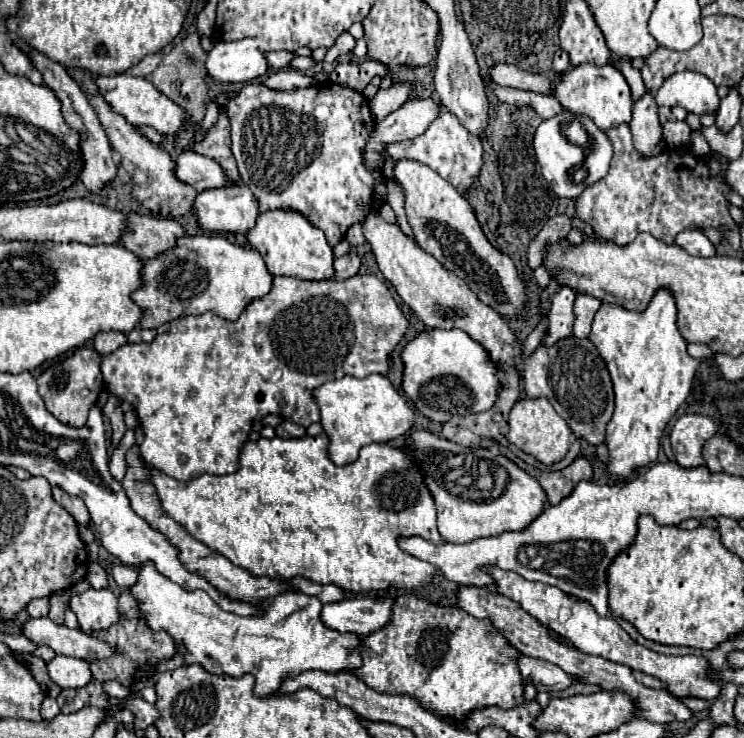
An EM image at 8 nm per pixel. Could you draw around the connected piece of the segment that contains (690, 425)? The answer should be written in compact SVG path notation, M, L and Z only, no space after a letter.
M684 414L676 420L670 432L674 462L686 468L704 464L704 444L714 434L718 434L718 422L704 414Z

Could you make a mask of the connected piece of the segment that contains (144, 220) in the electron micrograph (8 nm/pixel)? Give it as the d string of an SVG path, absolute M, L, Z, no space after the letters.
M128 214L128 228L120 244L134 252L140 260L150 260L166 250L172 250L178 236L186 236L186 232L176 220L154 218L148 214Z

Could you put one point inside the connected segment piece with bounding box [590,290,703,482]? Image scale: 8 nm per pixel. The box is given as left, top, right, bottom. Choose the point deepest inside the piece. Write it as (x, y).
(651, 370)

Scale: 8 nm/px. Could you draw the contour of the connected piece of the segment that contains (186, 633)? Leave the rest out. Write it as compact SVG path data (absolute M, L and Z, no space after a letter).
M146 562L142 570L138 570L138 582L128 592L136 598L140 618L148 626L152 630L166 630L174 638L176 650L180 650L186 664L200 664L212 674L228 674L236 678L242 674L252 674L256 678L256 694L260 698L276 696L286 678L298 676L304 670L322 670L326 674L336 674L362 668L362 638L358 634L342 634L338 630L326 628L322 622L322 602L316 596L288 590L286 594L278 594L278 598L266 598L266 602L254 604L262 610L260 616L238 616L224 612L204 590L190 592L170 582L170 578L158 574L158 570L150 566L150 562Z

